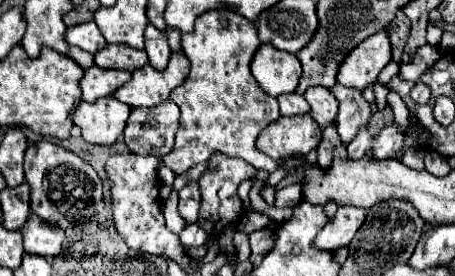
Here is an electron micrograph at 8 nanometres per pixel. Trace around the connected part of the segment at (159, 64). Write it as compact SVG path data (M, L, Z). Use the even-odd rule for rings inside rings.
M154 25L146 27L146 53L150 57L150 65L158 71L164 71L168 61L170 61L170 45L168 45L168 37L164 31L156 29Z

